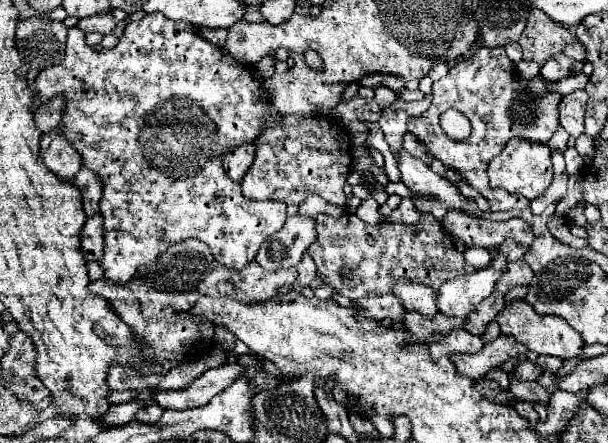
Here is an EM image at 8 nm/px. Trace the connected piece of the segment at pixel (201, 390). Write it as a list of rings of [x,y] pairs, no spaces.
[[[220,365],[214,369],[208,369],[204,375],[200,375],[190,387],[180,391],[156,391],[156,403],[162,409],[192,409],[206,405],[214,395],[222,393],[228,385],[232,385],[238,377],[244,377],[248,373],[248,367],[244,365]]]

